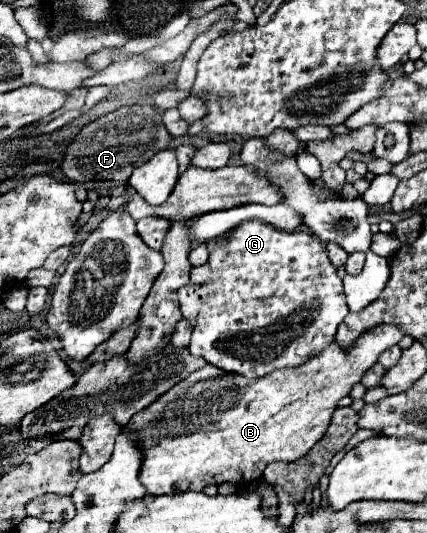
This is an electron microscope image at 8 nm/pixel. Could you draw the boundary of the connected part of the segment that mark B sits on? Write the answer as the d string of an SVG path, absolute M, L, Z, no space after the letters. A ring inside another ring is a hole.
M377 324L375 328L365 330L349 348L341 348L337 340L325 346L323 352L317 352L307 358L301 366L281 368L269 376L259 380L247 380L241 374L229 374L215 384L201 384L195 392L199 392L197 400L191 396L183 396L187 390L195 388L191 382L179 382L169 392L159 396L145 410L137 412L127 426L123 426L123 434L139 444L139 452L143 456L139 482L145 486L147 494L177 494L187 490L203 490L207 486L219 486L229 482L233 486L251 484L261 480L263 470L271 462L295 462L309 452L309 448L325 434L331 424L331 416L337 410L337 402L351 392L355 384L361 382L363 374L377 364L377 358L387 348L395 346L403 338L403 332L395 324Z

